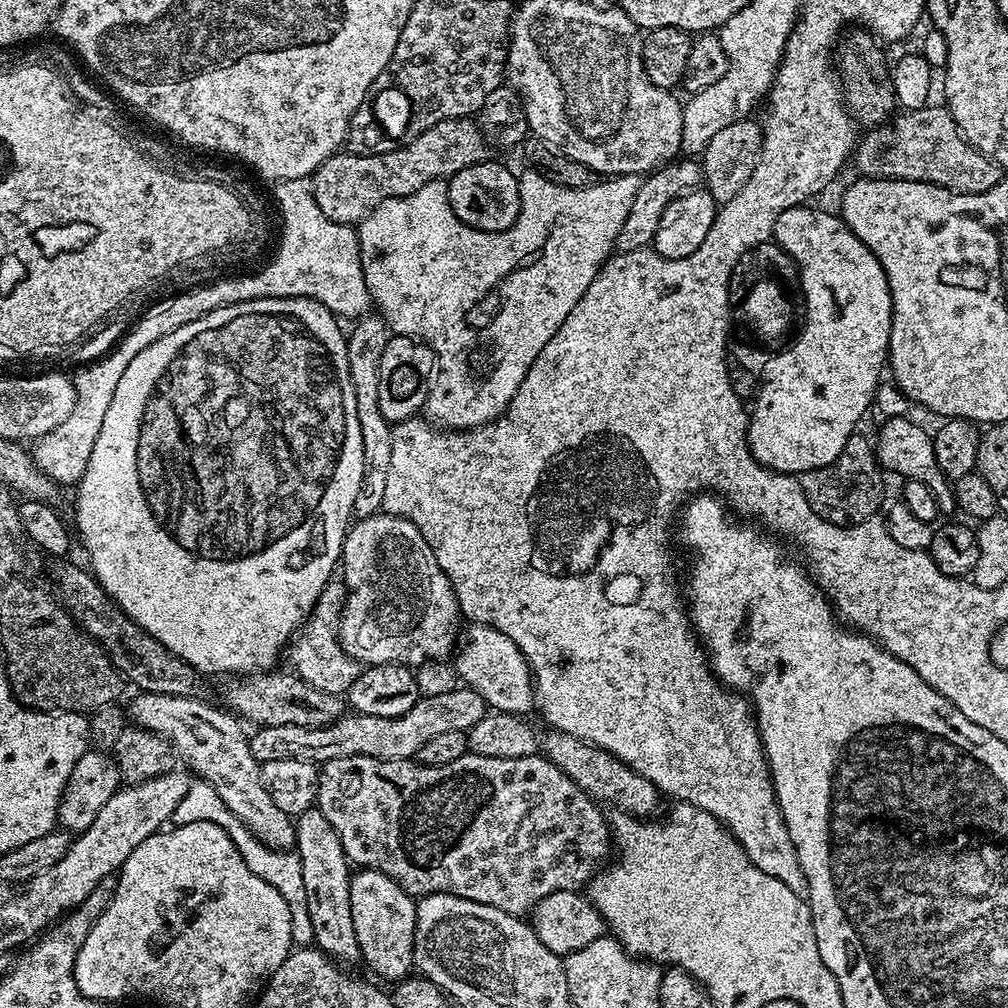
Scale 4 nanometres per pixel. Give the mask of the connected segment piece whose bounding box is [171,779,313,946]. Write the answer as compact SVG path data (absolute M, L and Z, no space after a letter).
M197 779L192 782L189 789L186 790L185 797L178 803L177 809L174 810L171 819L177 825L183 826L194 822L195 820L209 820L214 822L217 828L224 829L226 835L232 839L236 851L242 854L246 866L254 870L258 878L270 882L274 890L286 898L290 906L290 918L292 919L292 943L296 946L308 946L313 943L312 927L310 926L310 910L306 902L306 886L302 884L302 864L299 855L292 850L281 850L279 848L267 848L262 841L255 836L250 829L242 823L235 814L218 798L214 786L207 784L205 780Z

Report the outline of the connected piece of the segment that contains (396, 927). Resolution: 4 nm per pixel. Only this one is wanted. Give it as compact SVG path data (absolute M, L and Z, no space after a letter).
M360 868L352 872L350 914L354 918L360 960L391 982L405 979L414 968L412 947L416 933L416 900L386 873L376 868Z

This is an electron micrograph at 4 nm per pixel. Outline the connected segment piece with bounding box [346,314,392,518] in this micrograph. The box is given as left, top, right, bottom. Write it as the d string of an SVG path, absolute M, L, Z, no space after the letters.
M365 314L355 321L356 324L347 333L348 365L350 378L354 382L354 394L358 402L358 414L364 425L364 487L358 490L358 498L354 498L353 517L363 518L375 516L384 507L384 491L386 490L386 470L390 466L390 450L392 442L390 432L385 427L386 421L379 410L379 363L382 352L390 337L387 320L379 314Z

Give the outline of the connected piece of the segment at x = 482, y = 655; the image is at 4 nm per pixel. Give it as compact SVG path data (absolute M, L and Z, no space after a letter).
M474 624L468 634L466 644L461 648L456 660L454 659L454 671L457 677L467 686L479 694L485 705L497 713L524 716L526 712L535 707L534 677L528 660L518 650L518 646L512 639L507 638L501 631L488 625Z

